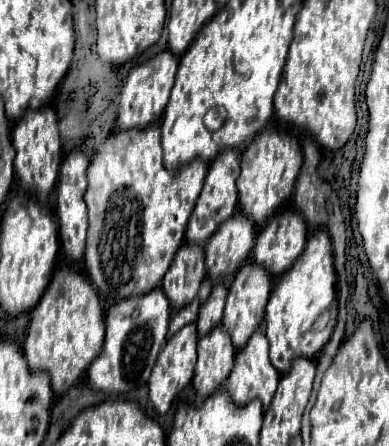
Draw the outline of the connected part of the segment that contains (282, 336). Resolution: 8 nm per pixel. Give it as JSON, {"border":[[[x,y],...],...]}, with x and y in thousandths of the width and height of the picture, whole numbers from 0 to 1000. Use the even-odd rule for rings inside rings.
{"border":[[[825,511],[825,520],[805,520],[794,529],[784,565],[774,565],[753,601],[743,601],[733,619],[712,623],[686,677],[681,744],[692,762],[692,807],[722,839],[743,834],[753,803],[810,803],[851,758],[866,713],[866,700],[856,691],[861,641],[866,614],[856,596],[856,556],[846,525],[835,525],[835,516]],[[830,709],[841,709],[841,722],[820,731],[820,717]]]}

